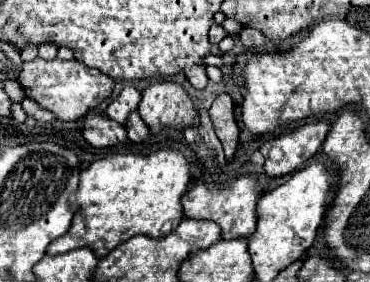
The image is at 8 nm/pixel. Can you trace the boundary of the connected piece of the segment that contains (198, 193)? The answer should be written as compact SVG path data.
M245 174L239 176L235 182L225 182L225 184L197 184L183 196L183 212L187 218L197 218L197 220L213 220L221 226L223 238L241 238L241 236L251 236L257 226L257 202L261 198L261 186L259 178L255 174Z

